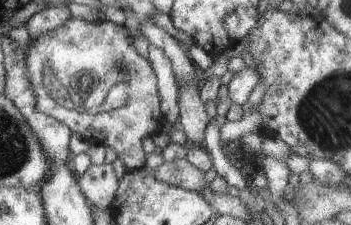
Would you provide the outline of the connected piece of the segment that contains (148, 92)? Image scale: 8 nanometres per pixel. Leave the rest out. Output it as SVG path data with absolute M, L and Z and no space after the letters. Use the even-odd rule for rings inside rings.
M71 17L64 26L40 35L39 39L32 39L25 52L28 78L38 97L36 109L63 122L71 133L80 134L86 140L92 136L97 142L114 149L128 171L144 167L147 158L143 140L156 135L165 124L155 72L150 61L139 55L132 43L133 39L125 26L108 21L91 24ZM47 69L63 86L75 88L84 96L97 86L103 86L103 90L107 90L107 86L112 86L113 89L116 85L124 84L130 90L129 102L125 107L102 113L59 107L43 85L44 71Z

